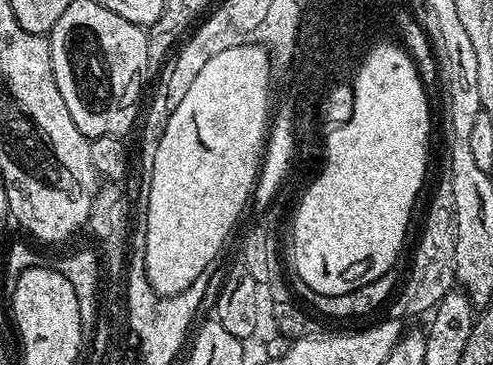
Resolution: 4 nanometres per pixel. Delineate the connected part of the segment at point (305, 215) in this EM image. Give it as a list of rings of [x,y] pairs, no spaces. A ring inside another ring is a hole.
[[[394,42],[367,54],[367,63],[360,68],[357,80],[357,116],[352,116],[351,122],[329,140],[327,170],[319,174],[317,188],[299,200],[293,220],[291,216],[295,266],[301,268],[297,278],[319,294],[347,294],[367,286],[367,282],[375,282],[375,278],[394,267],[405,244],[409,215],[429,164],[429,100],[412,58],[399,45]]]

